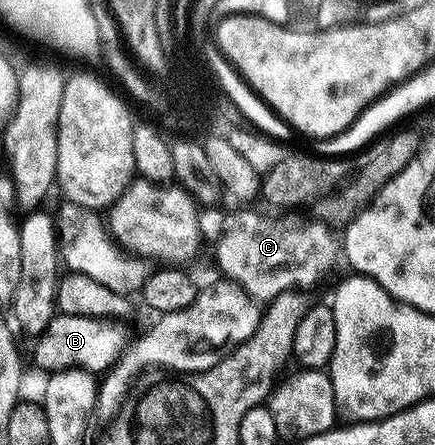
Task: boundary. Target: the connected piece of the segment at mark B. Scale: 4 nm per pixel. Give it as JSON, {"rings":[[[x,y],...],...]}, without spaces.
{"rings":[[[57,314],[49,322],[45,331],[38,333],[35,344],[35,364],[39,368],[44,368],[44,373],[64,372],[66,368],[84,368],[86,372],[103,374],[108,369],[114,367],[122,355],[129,337],[122,332],[120,325],[115,322],[105,321],[93,316],[65,316]]]}

